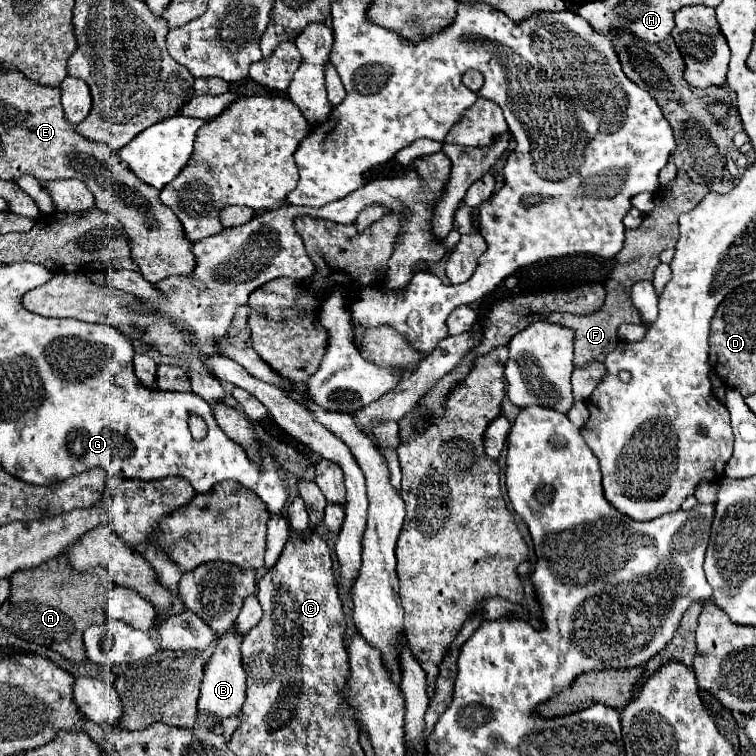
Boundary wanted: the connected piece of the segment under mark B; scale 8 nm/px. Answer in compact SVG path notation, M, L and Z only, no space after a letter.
M236 629L220 633L216 639L216 651L212 653L210 661L204 667L204 679L200 687L202 699L198 701L198 709L216 715L220 721L230 715L236 715L246 697L246 673L242 667L242 653L240 653L242 637L244 635Z

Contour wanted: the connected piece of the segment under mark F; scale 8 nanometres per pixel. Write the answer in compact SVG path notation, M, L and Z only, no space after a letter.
M678 169L676 179L672 179L670 183L662 185L656 191L654 209L648 215L644 215L640 227L634 231L626 231L624 249L616 255L614 271L610 275L610 281L606 283L606 303L602 305L602 309L594 315L584 315L584 317L576 317L570 313L558 313L558 311L546 317L548 323L556 323L556 325L562 325L574 331L574 367L584 367L590 361L604 363L606 355L618 345L618 337L616 337L618 325L642 323L640 311L634 307L630 299L630 287L636 281L652 279L654 269L660 265L660 259L658 259L660 253L664 249L672 249L678 241L678 217L686 211L692 211L706 197L706 193L708 193L706 185L694 183L684 171Z

